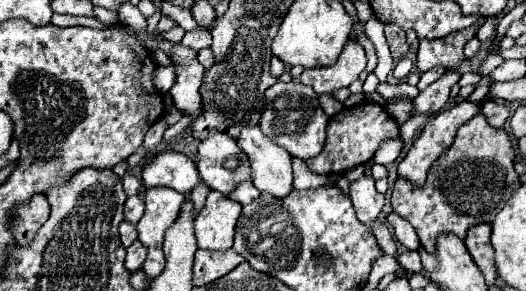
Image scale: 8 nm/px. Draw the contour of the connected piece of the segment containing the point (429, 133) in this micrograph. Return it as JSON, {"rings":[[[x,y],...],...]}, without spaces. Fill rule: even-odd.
{"rings":[[[464,100],[464,102],[456,104],[456,106],[452,106],[450,110],[442,110],[442,112],[438,112],[434,118],[430,118],[430,120],[426,122],[426,126],[422,128],[420,136],[414,140],[412,148],[408,150],[408,154],[404,156],[404,160],[398,164],[398,176],[404,178],[404,180],[408,180],[408,182],[412,182],[412,184],[416,184],[416,186],[424,186],[426,172],[428,172],[430,164],[432,164],[446,148],[450,148],[450,144],[454,142],[456,130],[458,130],[464,122],[468,122],[472,116],[476,116],[478,112],[480,112],[480,108],[478,108],[474,102]]]}

